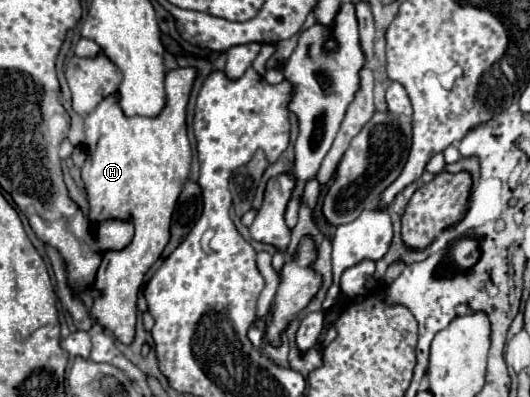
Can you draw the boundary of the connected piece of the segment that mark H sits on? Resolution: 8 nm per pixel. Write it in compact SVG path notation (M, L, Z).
M178 67L166 73L164 87L166 87L166 105L156 117L128 117L120 109L120 95L112 93L102 99L102 103L86 117L86 161L82 165L82 179L86 185L88 201L90 201L90 219L124 219L130 217L136 225L136 235L132 243L122 251L110 251L104 255L102 265L96 275L94 287L88 291L88 295L94 299L90 315L98 319L98 323L114 333L114 337L122 343L132 343L134 339L134 325L136 325L136 301L138 301L138 289L142 285L142 279L146 271L154 265L154 261L160 257L162 249L166 247L170 239L170 219L174 213L176 199L182 191L182 185L186 183L186 177L190 173L190 161L192 161L192 149L186 135L186 105L188 97L194 85L194 79L198 75L196 67Z

